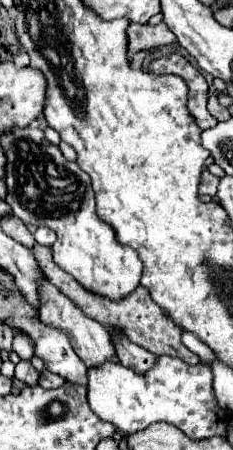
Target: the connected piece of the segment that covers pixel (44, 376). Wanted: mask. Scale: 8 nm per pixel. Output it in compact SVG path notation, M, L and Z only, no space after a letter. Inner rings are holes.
M42 371L40 373L40 379L38 379L38 385L40 387L44 387L44 389L58 389L58 387L62 387L66 381L60 377L60 375L54 375L54 373L50 373L50 371Z

